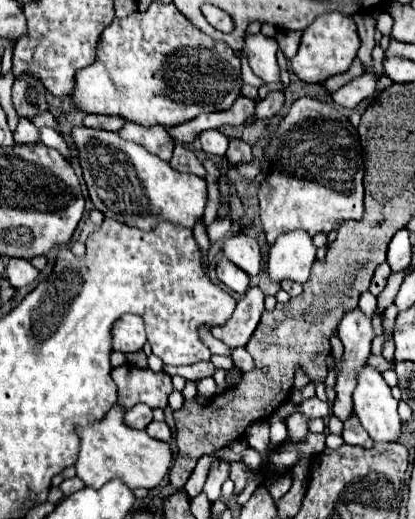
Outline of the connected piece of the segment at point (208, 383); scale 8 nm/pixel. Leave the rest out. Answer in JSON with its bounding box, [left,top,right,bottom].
[197,377,217,399]

